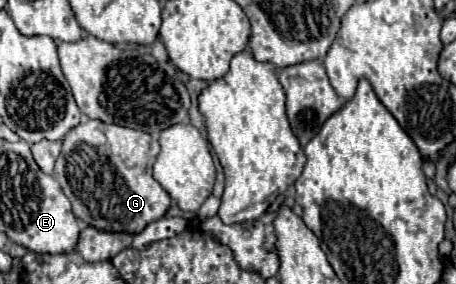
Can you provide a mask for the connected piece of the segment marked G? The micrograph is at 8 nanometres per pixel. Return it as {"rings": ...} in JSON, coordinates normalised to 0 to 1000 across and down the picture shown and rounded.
{"rings":[[[184,423],[140,479],[136,535],[118,592],[118,627],[132,641],[140,683],[158,711],[162,761],[184,789],[197,782],[197,796],[224,796],[228,810],[307,817],[325,782],[355,768],[377,711],[368,676],[333,627],[333,577],[346,535],[351,507],[325,465],[272,451],[259,437],[232,437],[224,423]]]}

